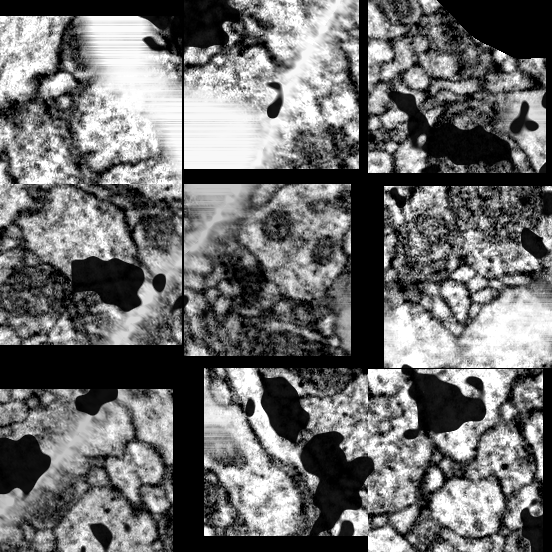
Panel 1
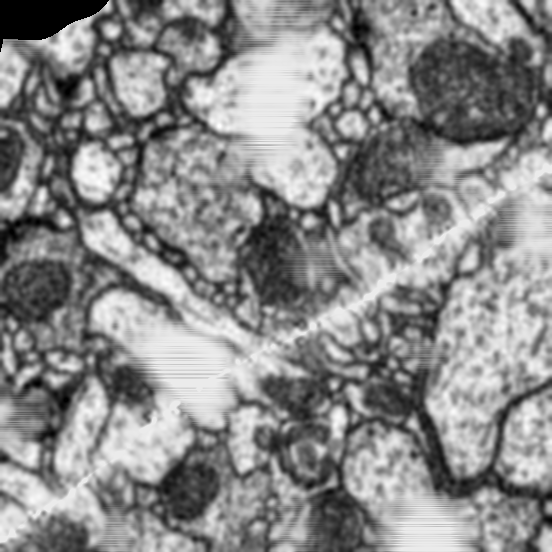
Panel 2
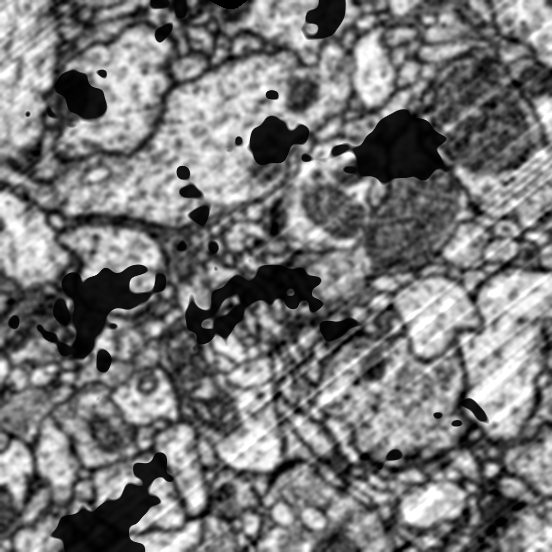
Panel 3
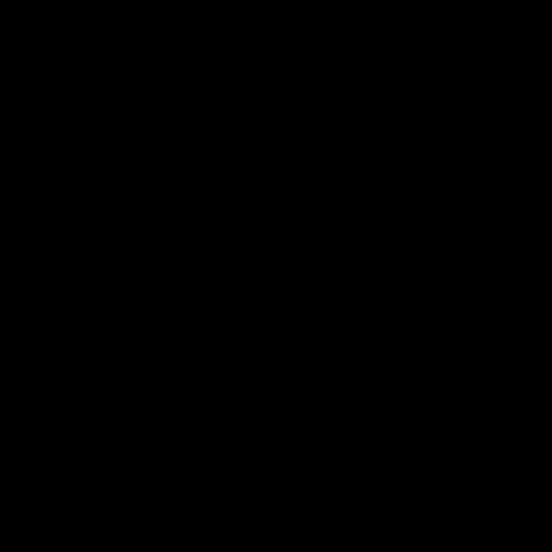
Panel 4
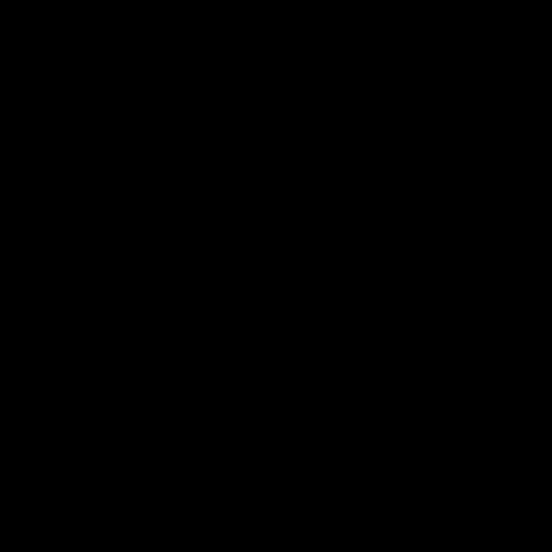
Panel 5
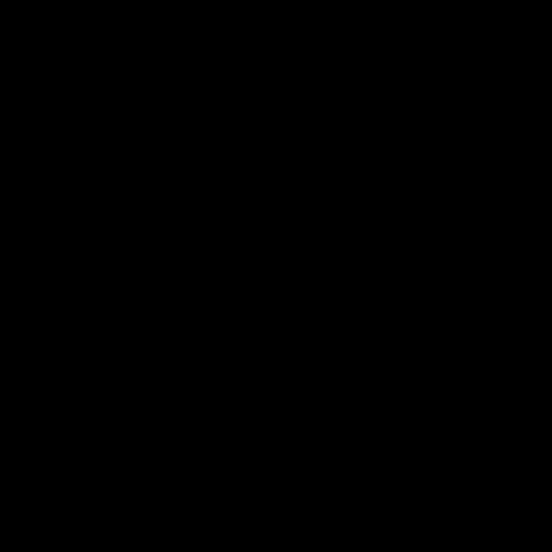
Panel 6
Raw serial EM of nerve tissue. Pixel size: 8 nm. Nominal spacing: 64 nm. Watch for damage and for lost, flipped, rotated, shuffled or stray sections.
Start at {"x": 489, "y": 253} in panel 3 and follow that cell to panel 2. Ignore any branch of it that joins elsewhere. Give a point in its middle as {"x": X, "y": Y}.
{"x": 350, "y": 94}

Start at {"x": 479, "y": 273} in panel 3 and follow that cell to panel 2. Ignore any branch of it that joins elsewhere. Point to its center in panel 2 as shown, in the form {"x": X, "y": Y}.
{"x": 322, "y": 125}

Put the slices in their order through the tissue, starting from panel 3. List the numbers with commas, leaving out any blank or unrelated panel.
3, 2, 1

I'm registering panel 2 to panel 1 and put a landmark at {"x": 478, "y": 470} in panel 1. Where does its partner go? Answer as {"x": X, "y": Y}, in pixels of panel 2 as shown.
{"x": 179, "y": 75}

